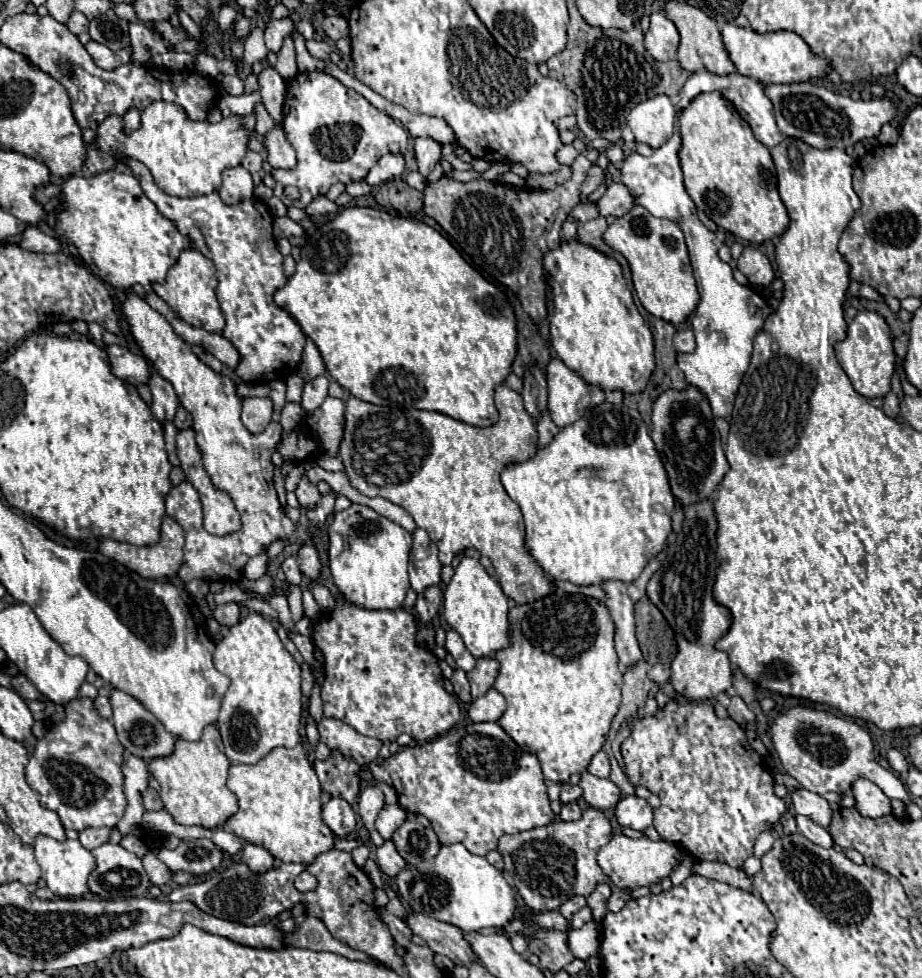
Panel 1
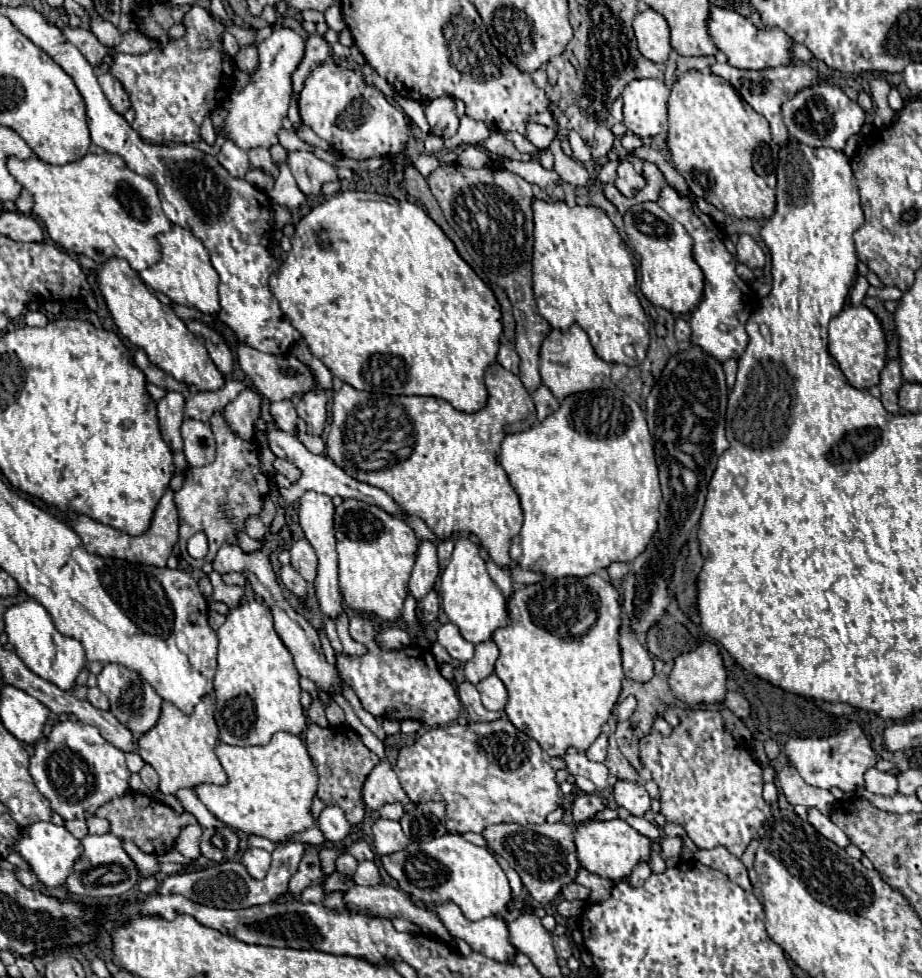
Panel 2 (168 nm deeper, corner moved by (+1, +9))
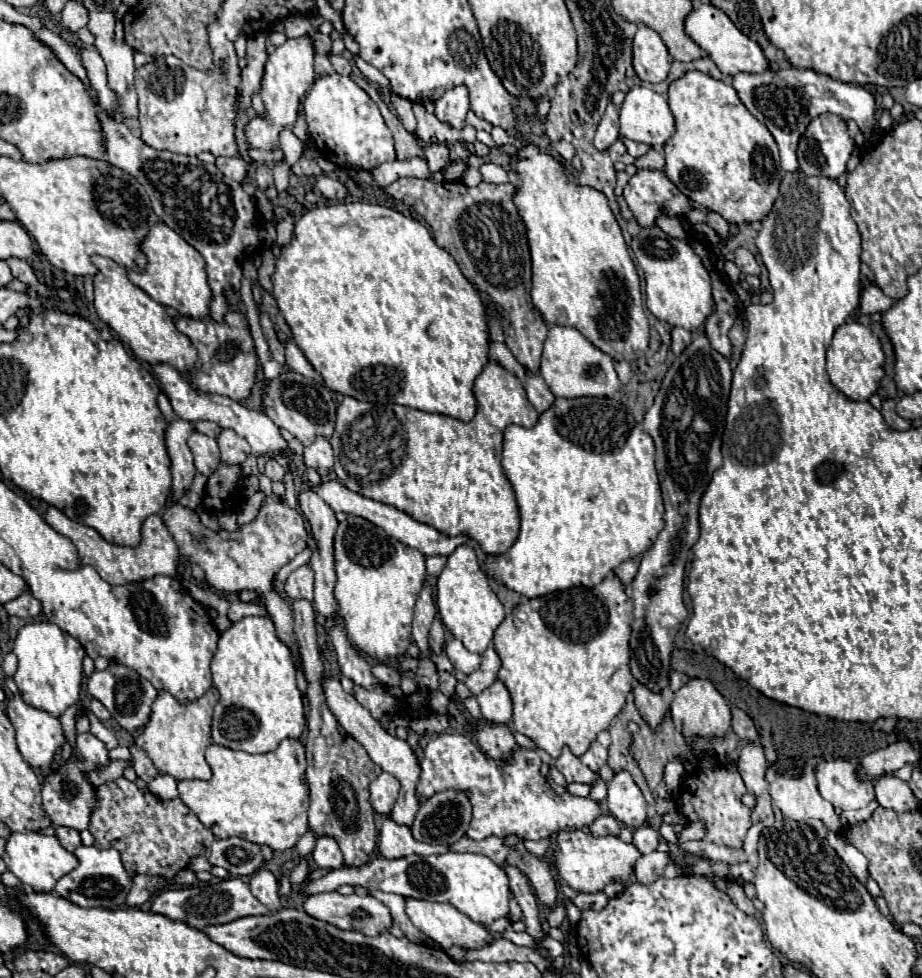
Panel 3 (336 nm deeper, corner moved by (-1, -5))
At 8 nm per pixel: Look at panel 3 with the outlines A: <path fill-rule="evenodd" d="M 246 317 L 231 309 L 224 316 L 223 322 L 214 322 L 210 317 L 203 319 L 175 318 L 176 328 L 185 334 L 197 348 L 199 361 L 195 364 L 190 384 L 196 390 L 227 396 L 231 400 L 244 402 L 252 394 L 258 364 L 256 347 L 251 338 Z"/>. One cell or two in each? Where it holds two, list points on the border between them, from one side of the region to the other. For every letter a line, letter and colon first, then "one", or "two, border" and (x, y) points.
A: one

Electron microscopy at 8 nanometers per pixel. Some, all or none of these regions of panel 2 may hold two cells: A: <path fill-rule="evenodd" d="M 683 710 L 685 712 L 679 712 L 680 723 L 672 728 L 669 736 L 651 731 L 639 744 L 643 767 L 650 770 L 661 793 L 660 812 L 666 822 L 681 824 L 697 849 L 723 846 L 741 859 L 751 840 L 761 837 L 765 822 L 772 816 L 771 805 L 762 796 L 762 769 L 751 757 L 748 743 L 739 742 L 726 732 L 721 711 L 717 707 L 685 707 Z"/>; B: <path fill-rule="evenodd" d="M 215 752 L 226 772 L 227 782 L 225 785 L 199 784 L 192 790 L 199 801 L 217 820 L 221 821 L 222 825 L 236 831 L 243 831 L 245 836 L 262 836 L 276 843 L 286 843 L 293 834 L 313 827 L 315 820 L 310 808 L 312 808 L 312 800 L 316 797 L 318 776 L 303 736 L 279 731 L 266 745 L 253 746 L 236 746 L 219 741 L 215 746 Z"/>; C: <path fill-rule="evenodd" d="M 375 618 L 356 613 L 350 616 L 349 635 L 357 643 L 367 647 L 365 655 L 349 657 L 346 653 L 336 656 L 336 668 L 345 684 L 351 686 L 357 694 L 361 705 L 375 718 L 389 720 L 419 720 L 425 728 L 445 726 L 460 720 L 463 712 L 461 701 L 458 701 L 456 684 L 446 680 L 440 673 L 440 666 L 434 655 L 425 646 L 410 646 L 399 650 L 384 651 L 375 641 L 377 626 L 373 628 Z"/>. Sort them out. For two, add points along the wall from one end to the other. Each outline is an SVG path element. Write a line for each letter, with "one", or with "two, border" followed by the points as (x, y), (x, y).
A: one
B: one
C: one

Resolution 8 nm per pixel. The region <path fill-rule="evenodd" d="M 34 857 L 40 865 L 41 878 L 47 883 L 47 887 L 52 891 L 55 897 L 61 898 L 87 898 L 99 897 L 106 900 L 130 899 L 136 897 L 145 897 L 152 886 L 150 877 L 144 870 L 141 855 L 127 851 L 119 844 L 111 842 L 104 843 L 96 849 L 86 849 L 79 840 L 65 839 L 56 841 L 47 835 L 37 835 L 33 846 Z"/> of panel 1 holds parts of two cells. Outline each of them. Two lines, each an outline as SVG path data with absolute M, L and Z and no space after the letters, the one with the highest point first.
M37 835L33 846L34 857L40 865L41 878L55 897L87 898L92 897L88 887L88 877L96 869L96 861L91 850L82 846L79 840L65 839L56 841L47 835Z
M111 842L104 843L96 849L91 849L93 858L96 861L96 869L88 877L88 887L92 896L106 900L130 899L145 897L152 886L150 877L144 870L141 855L127 851L119 844Z

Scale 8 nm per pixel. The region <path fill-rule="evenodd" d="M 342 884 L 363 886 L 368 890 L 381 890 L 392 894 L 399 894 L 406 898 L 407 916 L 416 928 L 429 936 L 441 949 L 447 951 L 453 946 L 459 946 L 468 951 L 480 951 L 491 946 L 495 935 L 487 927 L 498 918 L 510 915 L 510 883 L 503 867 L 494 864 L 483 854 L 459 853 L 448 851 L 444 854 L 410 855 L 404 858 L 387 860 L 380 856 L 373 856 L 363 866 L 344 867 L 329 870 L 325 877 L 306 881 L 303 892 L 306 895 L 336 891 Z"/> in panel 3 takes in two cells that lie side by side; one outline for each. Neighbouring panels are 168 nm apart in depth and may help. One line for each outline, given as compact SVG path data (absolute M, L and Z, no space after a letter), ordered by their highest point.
M448 851L444 854L410 855L387 860L373 856L363 866L329 870L325 877L306 881L306 895L336 891L342 884L363 886L368 890L381 890L399 894L406 899L425 900L451 904L459 912L469 916L473 922L488 927L498 918L510 915L510 883L503 867L494 864L483 854Z
M407 898L406 911L413 925L445 951L453 946L459 946L459 948L464 948L468 951L480 951L482 948L491 946L494 942L495 935L489 932L487 927L473 922L469 916L459 912L451 904Z

